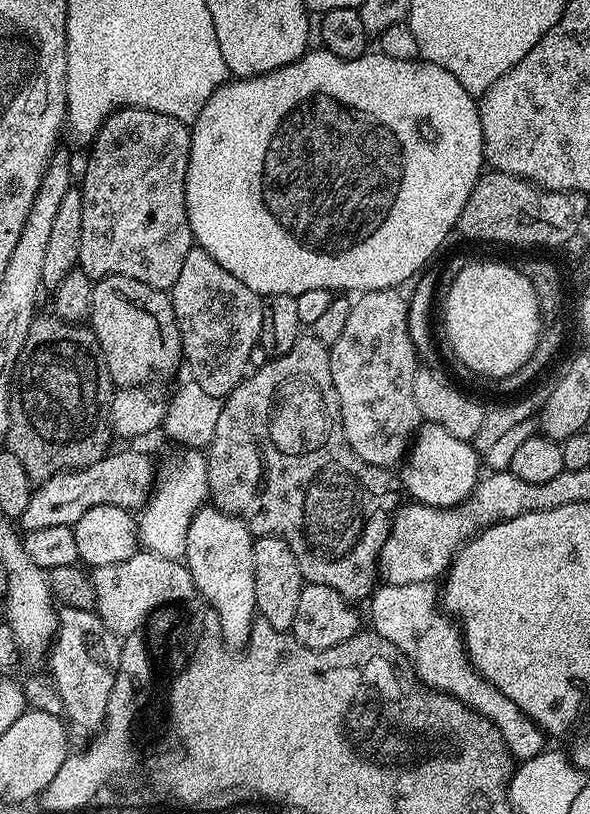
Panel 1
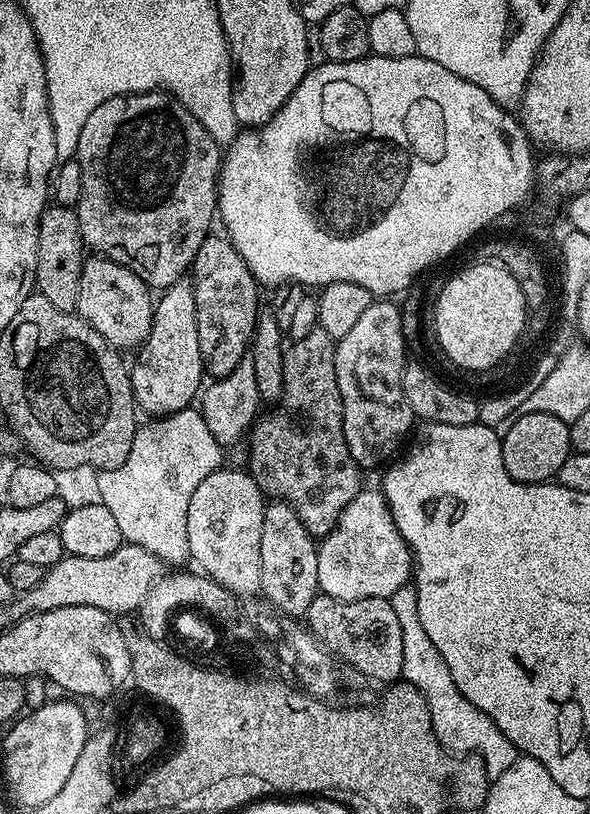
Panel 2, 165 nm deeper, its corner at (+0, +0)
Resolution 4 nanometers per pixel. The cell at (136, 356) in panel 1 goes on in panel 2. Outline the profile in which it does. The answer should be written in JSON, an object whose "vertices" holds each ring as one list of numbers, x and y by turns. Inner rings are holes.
{"vertices":[[99,254,85,259,78,282,76,312,107,344,117,350,139,349,152,329,153,307,153,293,138,274]]}

